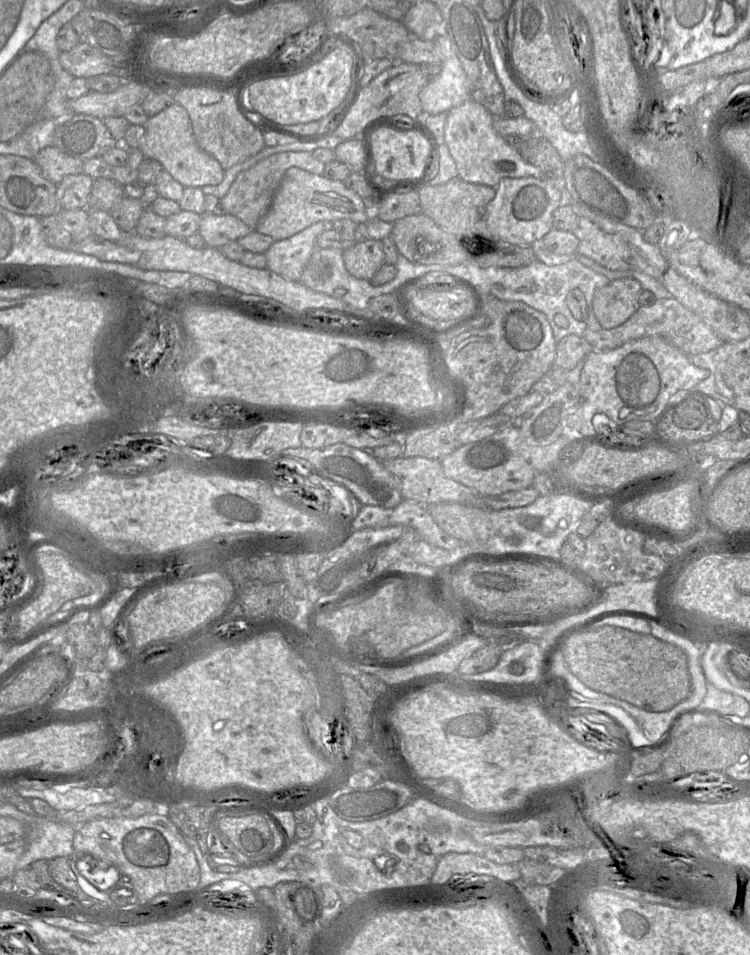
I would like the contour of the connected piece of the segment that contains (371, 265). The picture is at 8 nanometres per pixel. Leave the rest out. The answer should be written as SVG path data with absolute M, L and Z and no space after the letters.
M375 235L363 242L353 243L343 251L343 261L353 277L370 280L385 263L380 236Z

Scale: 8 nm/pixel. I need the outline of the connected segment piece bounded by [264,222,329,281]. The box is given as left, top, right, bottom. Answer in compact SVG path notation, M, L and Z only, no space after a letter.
M317 222L292 237L274 241L264 253L267 268L286 279L299 281L316 247L316 238L328 225Z

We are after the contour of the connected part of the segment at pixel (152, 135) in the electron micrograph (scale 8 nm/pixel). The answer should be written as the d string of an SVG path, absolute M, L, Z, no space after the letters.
M177 103L171 104L156 115L149 117L144 127L145 134L140 145L144 157L160 162L164 170L185 188L202 188L218 185L223 181L225 170L213 156L197 144L189 114L184 107Z

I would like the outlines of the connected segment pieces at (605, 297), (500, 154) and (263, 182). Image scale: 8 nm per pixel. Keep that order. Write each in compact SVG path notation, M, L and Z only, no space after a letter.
M633 278L611 280L598 288L592 306L602 329L618 327L636 312L640 308L638 296L641 291L641 284Z
M472 98L447 112L443 141L455 161L458 177L468 183L493 188L506 177L545 179L545 174L538 167L526 162L519 151L495 131L493 121L494 116Z
M287 151L271 155L237 175L227 194L220 199L225 213L239 218L251 229L255 229L260 218L266 214L271 206L284 174L291 167L323 175L325 164L314 158L312 153L307 151Z

